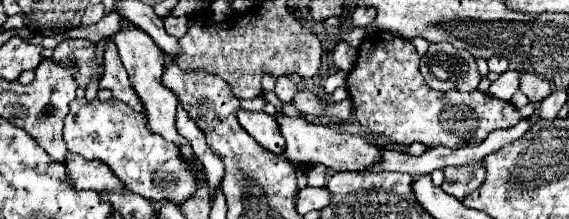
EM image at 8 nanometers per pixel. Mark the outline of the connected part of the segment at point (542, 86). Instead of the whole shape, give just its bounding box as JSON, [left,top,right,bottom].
[520,74,552,102]

